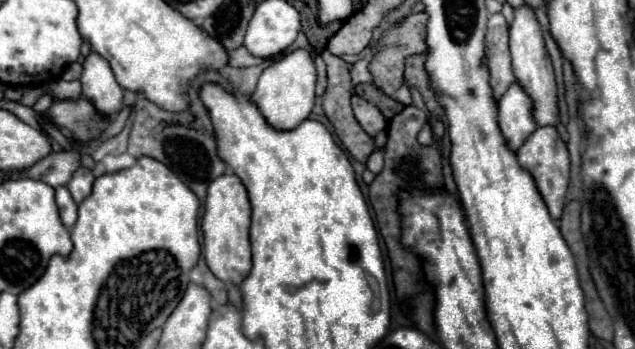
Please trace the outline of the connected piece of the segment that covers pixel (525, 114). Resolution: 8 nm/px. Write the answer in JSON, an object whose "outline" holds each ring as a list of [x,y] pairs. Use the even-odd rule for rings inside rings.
{"outline":[[[514,83],[498,101],[498,123],[510,149],[518,149],[536,129],[534,103],[522,85]]]}

